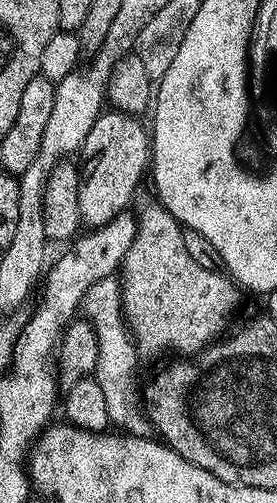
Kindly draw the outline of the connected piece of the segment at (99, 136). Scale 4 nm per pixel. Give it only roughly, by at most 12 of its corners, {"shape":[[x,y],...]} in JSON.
{"shape":[[110,109],[79,151],[79,210],[106,226],[151,166],[140,117]]}

